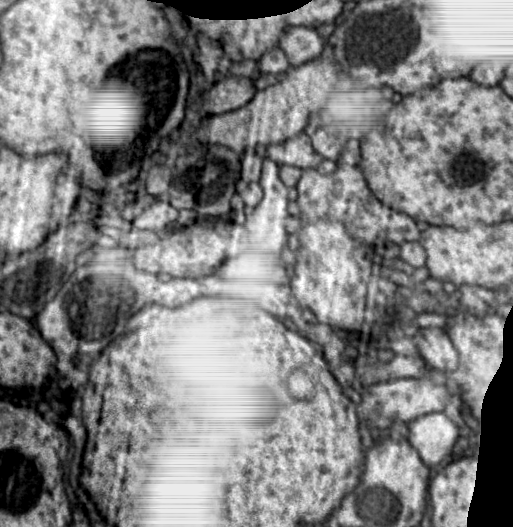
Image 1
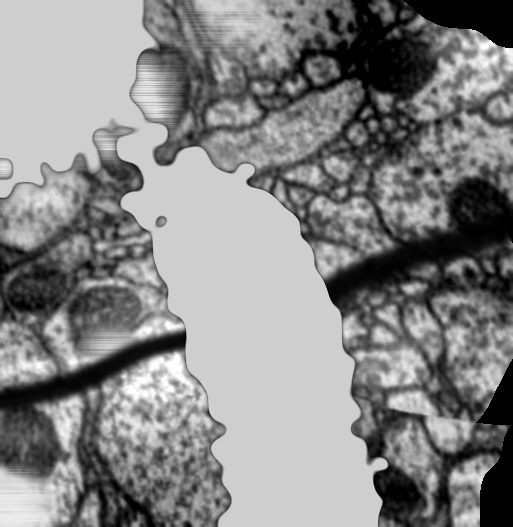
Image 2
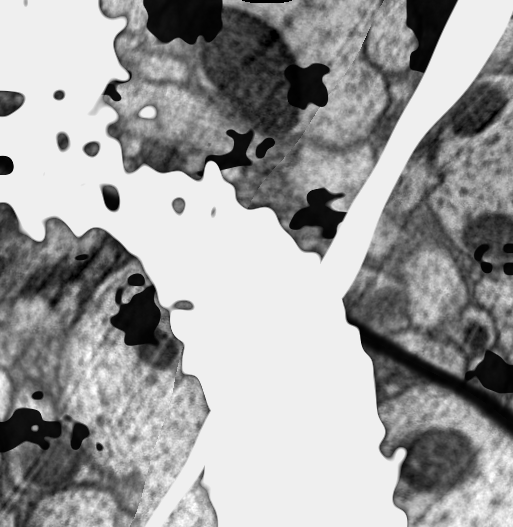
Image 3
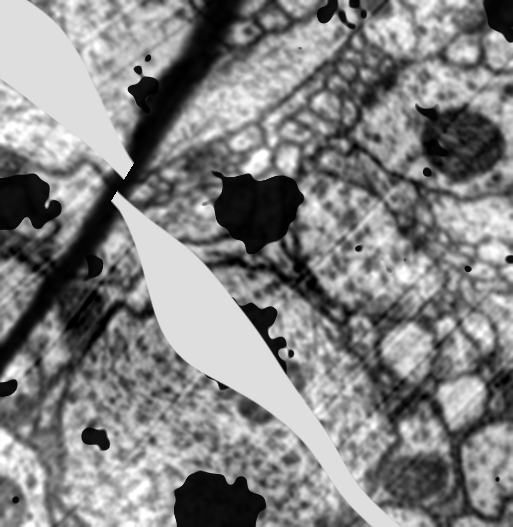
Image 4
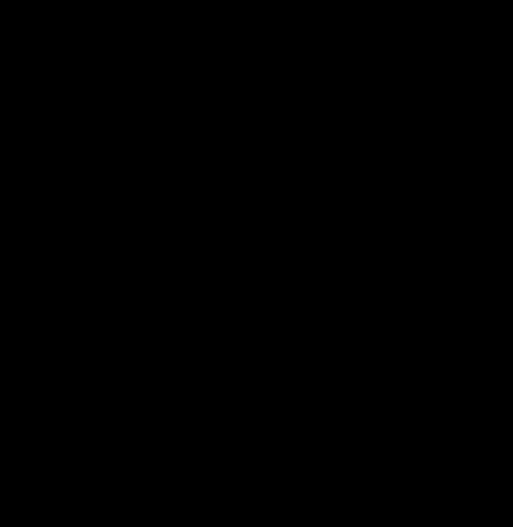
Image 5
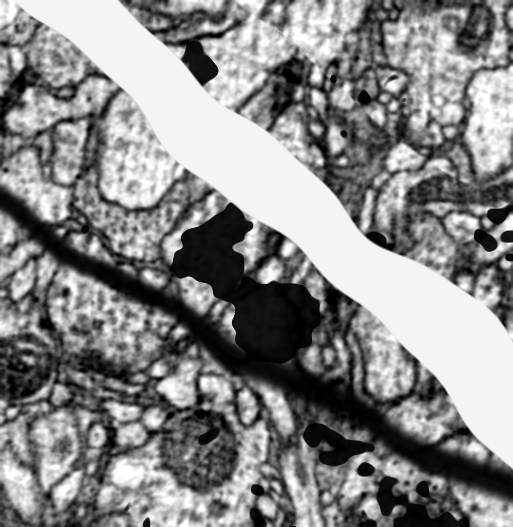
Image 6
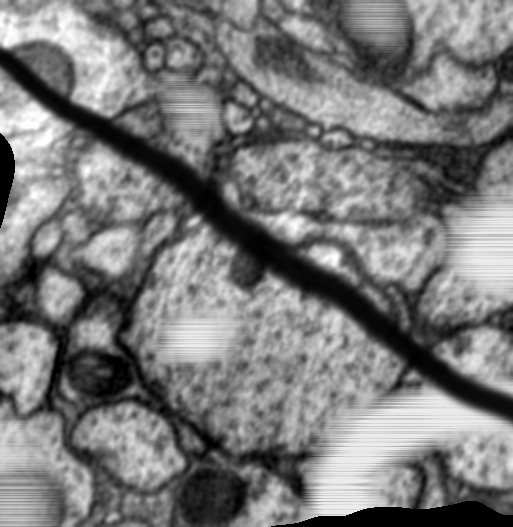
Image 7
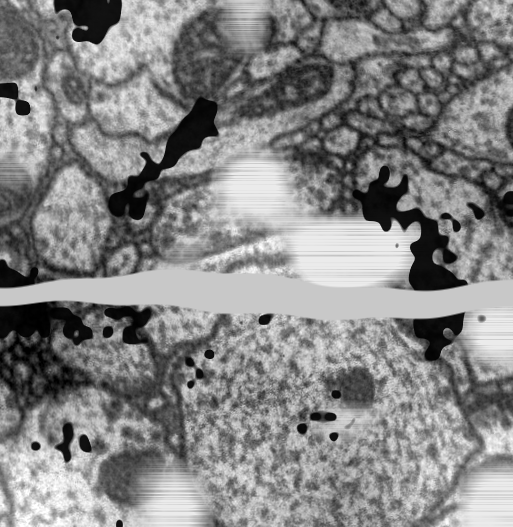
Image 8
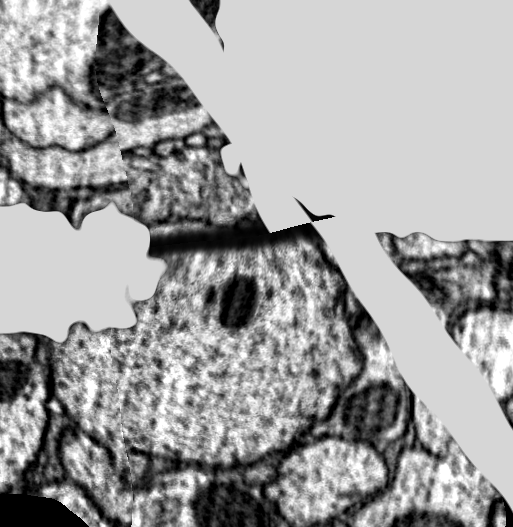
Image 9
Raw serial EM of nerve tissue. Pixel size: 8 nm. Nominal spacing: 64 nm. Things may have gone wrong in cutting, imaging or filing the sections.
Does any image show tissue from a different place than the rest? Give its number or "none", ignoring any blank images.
6

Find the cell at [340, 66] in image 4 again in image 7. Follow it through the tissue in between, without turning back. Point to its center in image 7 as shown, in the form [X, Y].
[146, 12]

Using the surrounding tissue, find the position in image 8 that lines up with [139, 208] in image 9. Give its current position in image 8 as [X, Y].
[218, 230]

